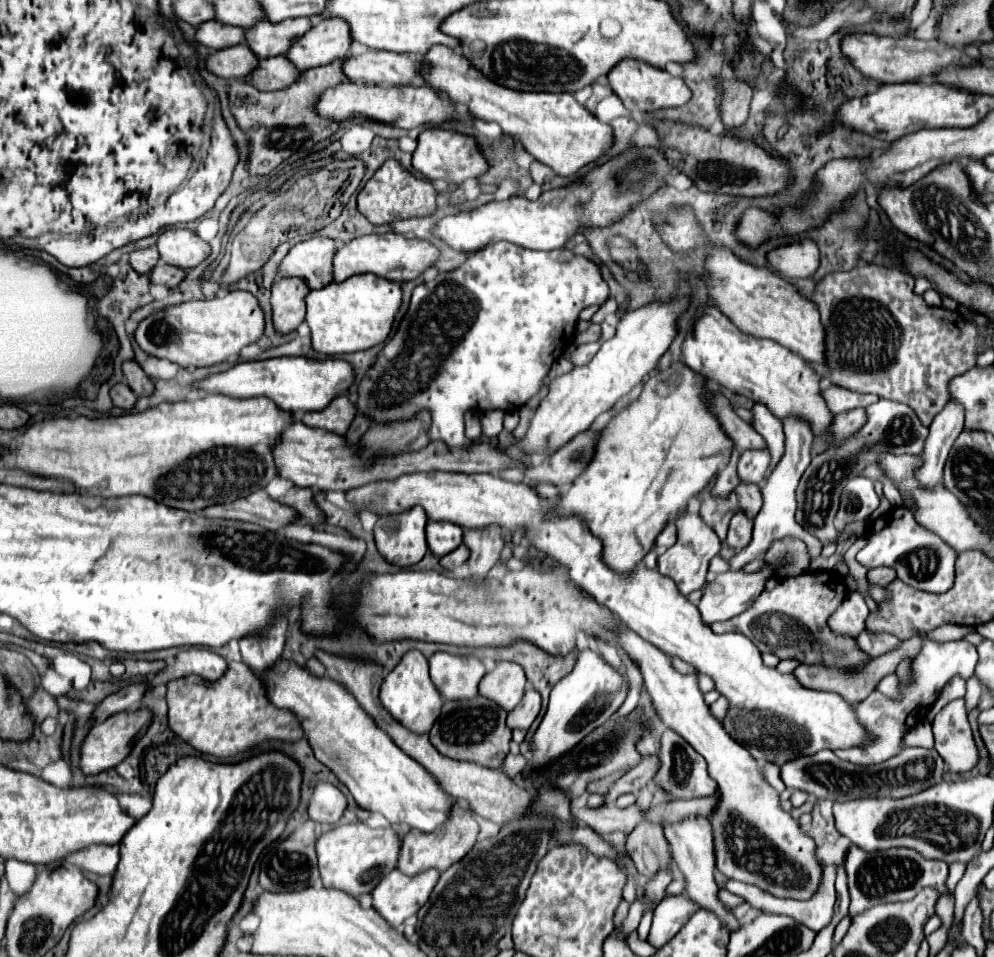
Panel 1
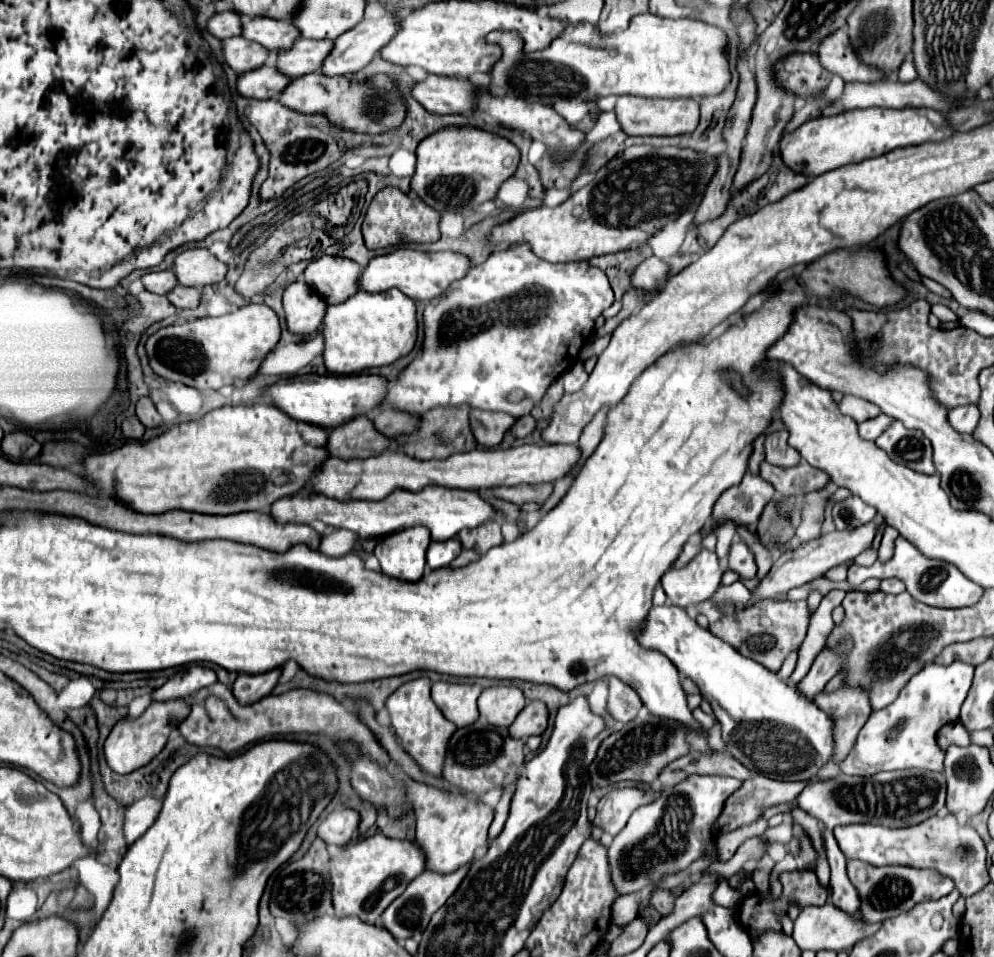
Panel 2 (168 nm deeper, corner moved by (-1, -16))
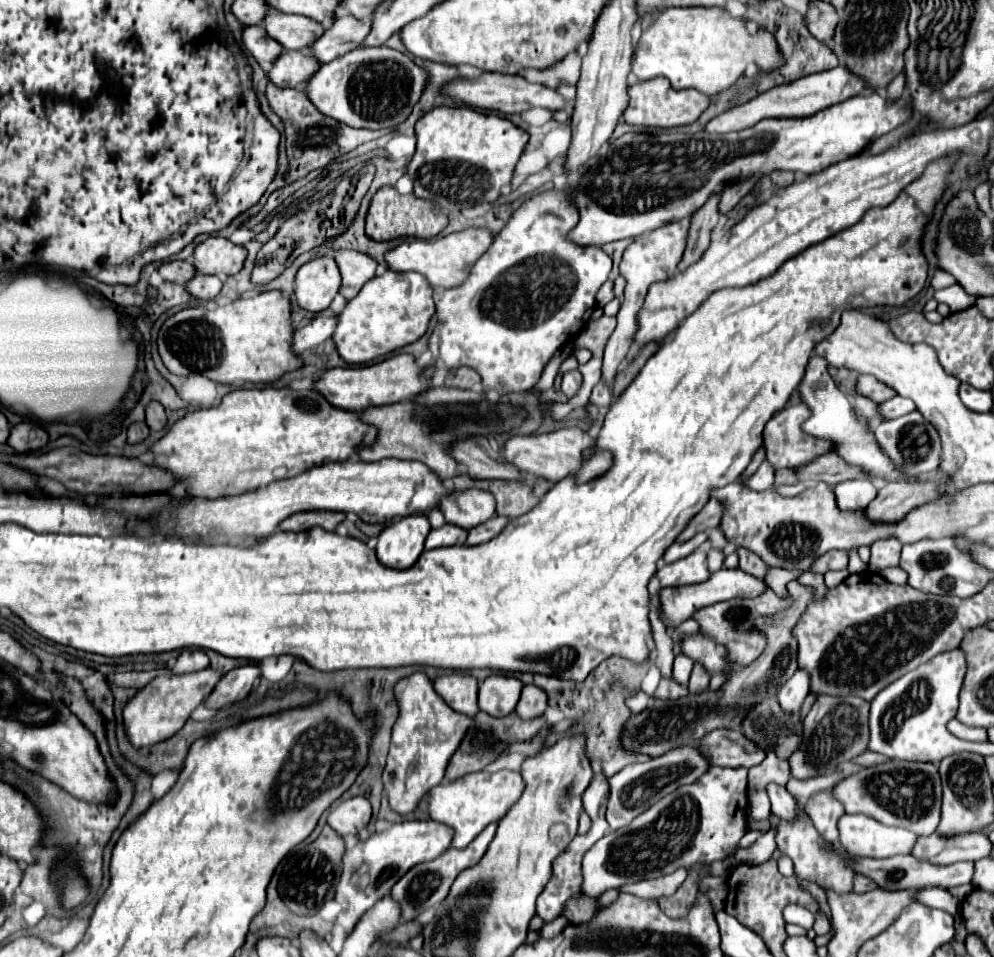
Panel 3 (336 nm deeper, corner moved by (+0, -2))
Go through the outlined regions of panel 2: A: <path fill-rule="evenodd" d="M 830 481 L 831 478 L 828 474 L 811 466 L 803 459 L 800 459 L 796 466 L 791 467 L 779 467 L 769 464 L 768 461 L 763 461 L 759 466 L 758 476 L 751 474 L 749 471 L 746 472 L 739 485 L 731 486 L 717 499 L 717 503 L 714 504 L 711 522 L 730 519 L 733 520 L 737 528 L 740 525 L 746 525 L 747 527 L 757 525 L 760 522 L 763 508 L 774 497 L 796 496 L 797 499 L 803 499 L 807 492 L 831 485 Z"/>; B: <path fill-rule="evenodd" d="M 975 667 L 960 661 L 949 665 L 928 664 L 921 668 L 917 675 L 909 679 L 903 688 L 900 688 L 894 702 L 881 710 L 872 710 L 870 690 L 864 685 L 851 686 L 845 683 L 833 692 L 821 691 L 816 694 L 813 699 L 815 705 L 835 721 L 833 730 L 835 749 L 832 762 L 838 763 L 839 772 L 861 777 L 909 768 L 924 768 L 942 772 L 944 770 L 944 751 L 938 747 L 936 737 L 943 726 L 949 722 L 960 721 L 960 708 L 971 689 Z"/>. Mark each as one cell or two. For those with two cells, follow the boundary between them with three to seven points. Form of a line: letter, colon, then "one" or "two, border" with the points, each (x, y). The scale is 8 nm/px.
A: two, border (758, 475), (766, 479), (773, 486), (777, 495)
B: two, border (872, 710), (858, 731), (854, 743), (849, 748), (846, 756), (837, 762)

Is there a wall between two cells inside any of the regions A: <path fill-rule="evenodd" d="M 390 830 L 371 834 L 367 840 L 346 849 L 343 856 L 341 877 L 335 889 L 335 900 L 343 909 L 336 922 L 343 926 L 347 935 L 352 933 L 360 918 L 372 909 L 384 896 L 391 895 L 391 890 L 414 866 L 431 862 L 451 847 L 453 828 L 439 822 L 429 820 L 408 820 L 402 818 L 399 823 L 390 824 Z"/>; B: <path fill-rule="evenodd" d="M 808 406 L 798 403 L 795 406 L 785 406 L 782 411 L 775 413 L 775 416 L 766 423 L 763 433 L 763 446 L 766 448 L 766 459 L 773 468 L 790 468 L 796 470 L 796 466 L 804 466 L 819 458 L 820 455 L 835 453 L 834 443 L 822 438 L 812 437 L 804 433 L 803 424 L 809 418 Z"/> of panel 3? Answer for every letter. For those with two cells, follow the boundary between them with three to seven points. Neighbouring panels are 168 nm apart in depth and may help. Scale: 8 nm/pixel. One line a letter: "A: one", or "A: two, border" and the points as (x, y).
A: one
B: one

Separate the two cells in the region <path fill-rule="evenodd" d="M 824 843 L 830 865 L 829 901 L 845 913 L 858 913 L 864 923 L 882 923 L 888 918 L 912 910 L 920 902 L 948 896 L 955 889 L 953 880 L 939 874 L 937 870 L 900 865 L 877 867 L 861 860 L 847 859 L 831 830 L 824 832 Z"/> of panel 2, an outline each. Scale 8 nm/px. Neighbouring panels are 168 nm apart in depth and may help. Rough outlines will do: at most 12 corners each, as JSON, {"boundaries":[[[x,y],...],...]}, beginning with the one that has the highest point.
{"boundaries":[[[831,830],[824,832],[830,865],[829,901],[858,913],[857,889],[847,874],[847,857]],[[848,859],[867,924],[948,896],[951,878],[933,869],[877,867]]]}

